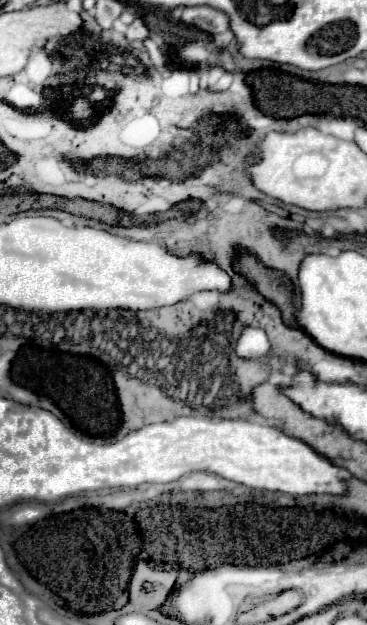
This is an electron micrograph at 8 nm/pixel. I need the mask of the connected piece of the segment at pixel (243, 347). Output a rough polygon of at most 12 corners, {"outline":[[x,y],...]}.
{"outline":[[244,328],[234,346],[242,358],[264,358],[270,342],[260,328]]}

